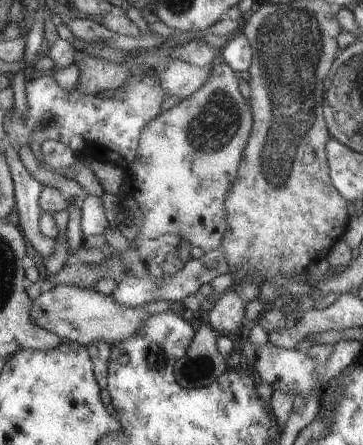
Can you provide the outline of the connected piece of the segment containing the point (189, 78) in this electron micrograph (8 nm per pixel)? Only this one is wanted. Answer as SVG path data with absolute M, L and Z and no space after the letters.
M172 59L158 71L165 96L175 94L182 100L194 94L211 77L212 67L210 65L199 67Z

